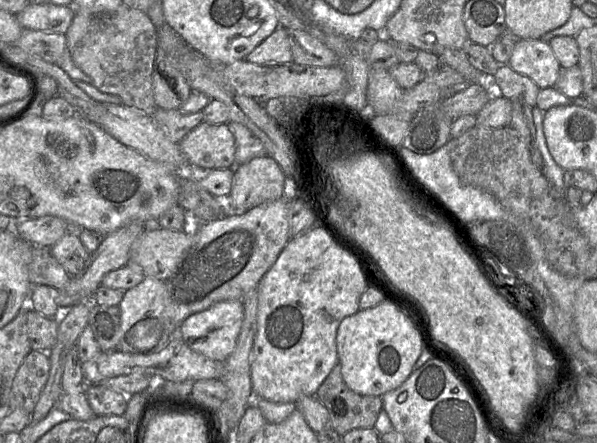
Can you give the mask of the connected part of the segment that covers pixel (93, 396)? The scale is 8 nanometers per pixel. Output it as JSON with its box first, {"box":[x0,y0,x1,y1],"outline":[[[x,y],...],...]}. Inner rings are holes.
{"box":[86,383,128,416],"outline":[[[86,383],[86,396],[90,407],[97,416],[124,415],[128,396],[100,384]]]}

